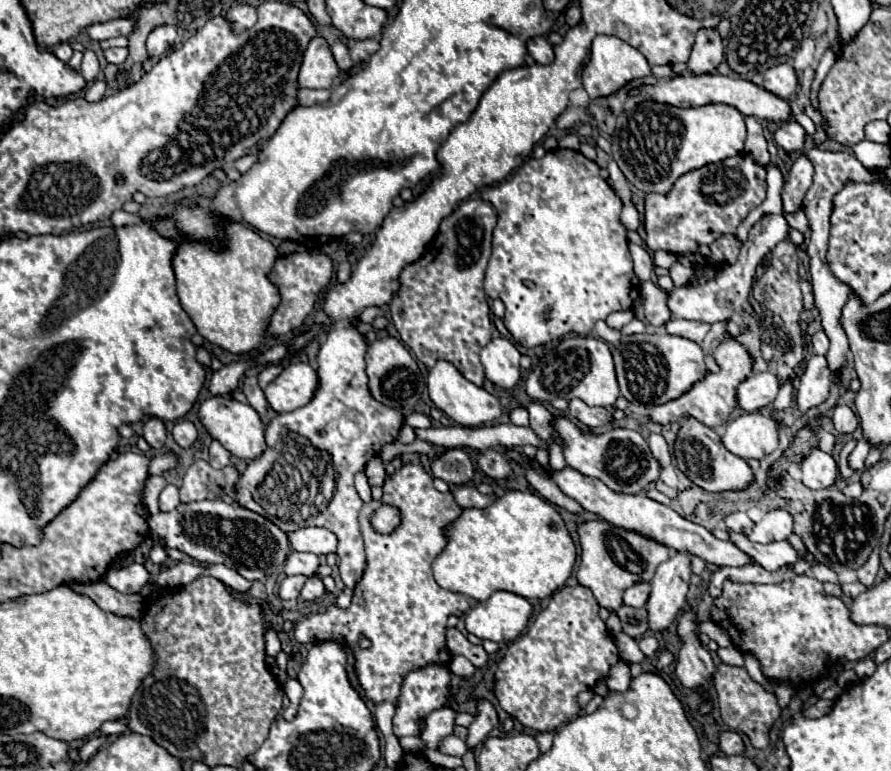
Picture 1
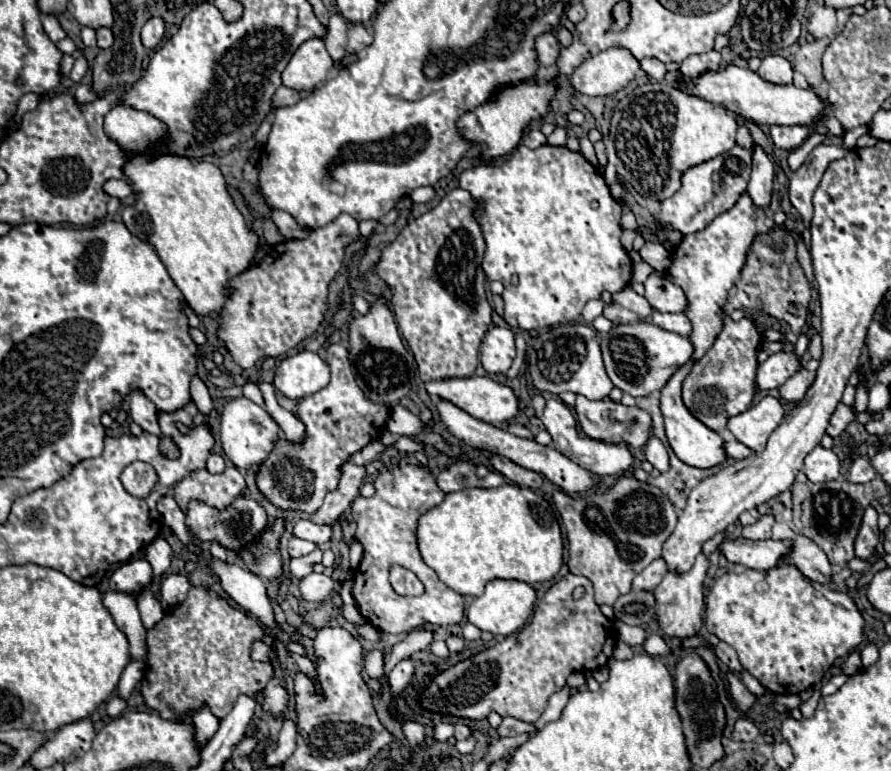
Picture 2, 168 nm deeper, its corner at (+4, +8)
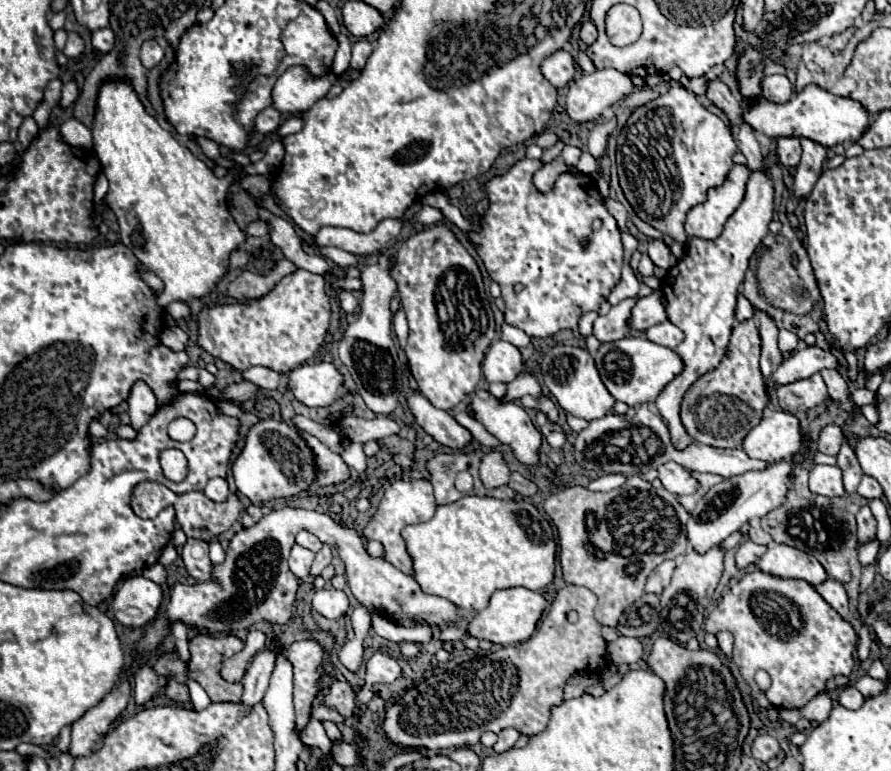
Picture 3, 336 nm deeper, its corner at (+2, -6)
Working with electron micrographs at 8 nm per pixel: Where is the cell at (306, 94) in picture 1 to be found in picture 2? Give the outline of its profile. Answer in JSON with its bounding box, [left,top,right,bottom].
[271,87,299,109]

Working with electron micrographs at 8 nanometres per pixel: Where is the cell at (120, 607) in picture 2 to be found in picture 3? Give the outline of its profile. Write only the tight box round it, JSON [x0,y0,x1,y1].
[133,667,159,705]

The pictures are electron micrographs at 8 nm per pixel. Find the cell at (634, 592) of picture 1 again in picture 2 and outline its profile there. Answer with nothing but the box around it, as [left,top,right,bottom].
[633,557,667,591]

